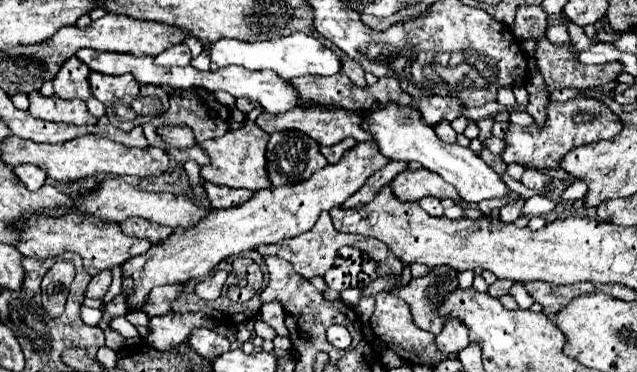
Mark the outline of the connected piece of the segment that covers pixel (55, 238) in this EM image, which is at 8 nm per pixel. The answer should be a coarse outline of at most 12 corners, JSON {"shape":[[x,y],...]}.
{"shape":[[71,213],[19,225],[21,255],[79,253],[89,275],[145,253],[151,241]]}

